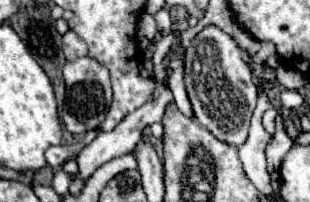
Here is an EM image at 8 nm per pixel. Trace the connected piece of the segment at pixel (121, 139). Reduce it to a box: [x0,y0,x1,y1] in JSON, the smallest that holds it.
[76,85,172,181]

